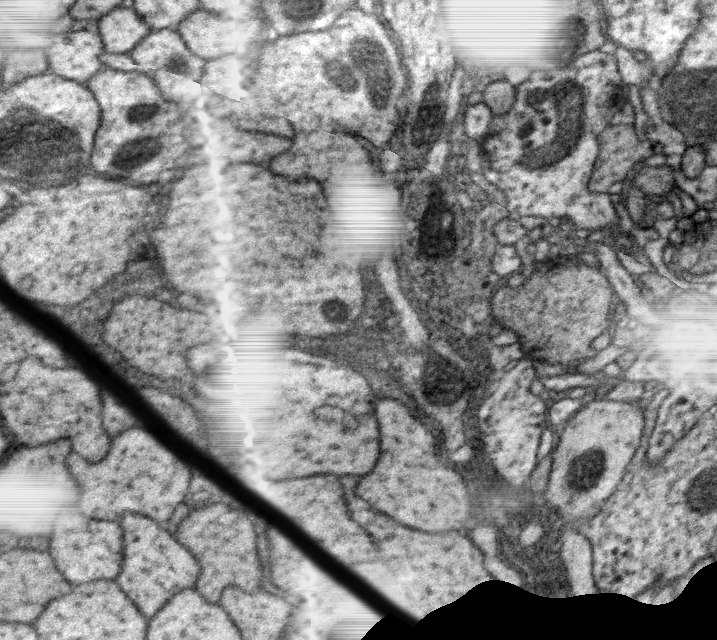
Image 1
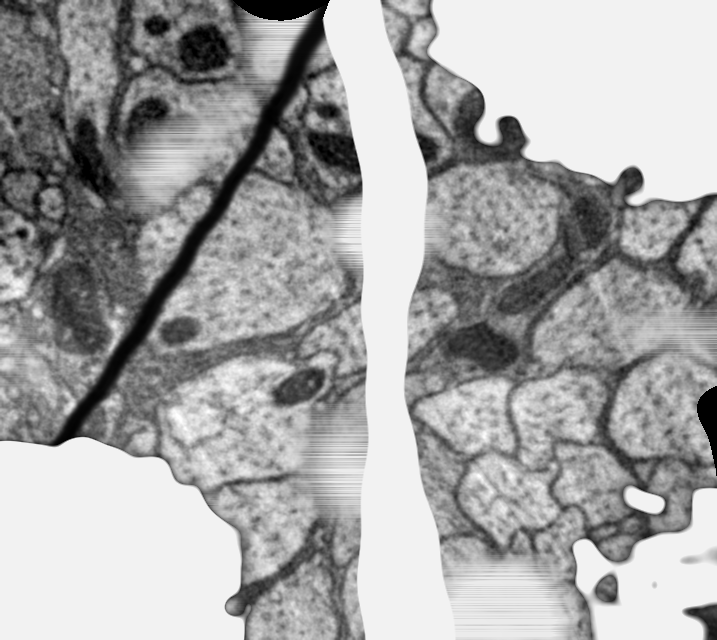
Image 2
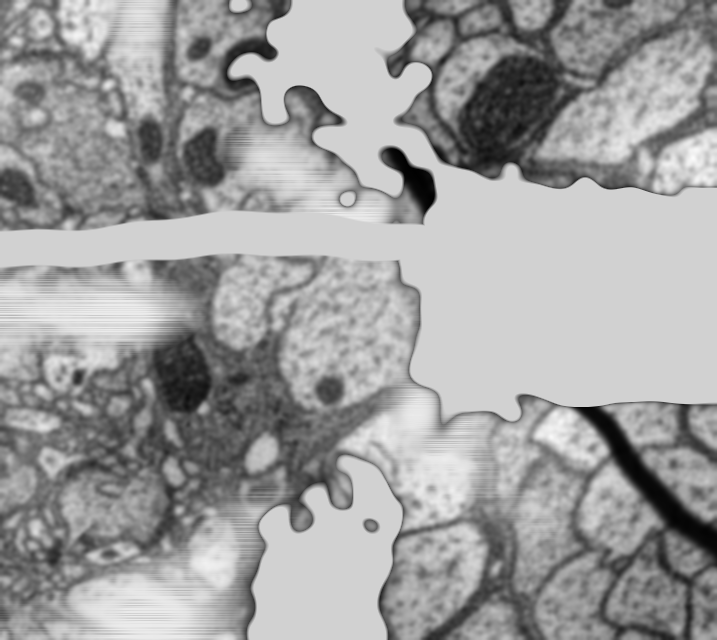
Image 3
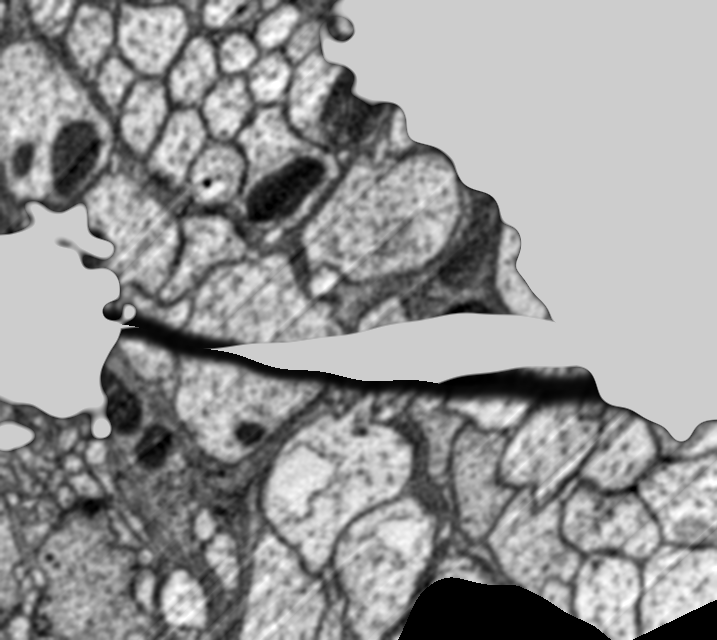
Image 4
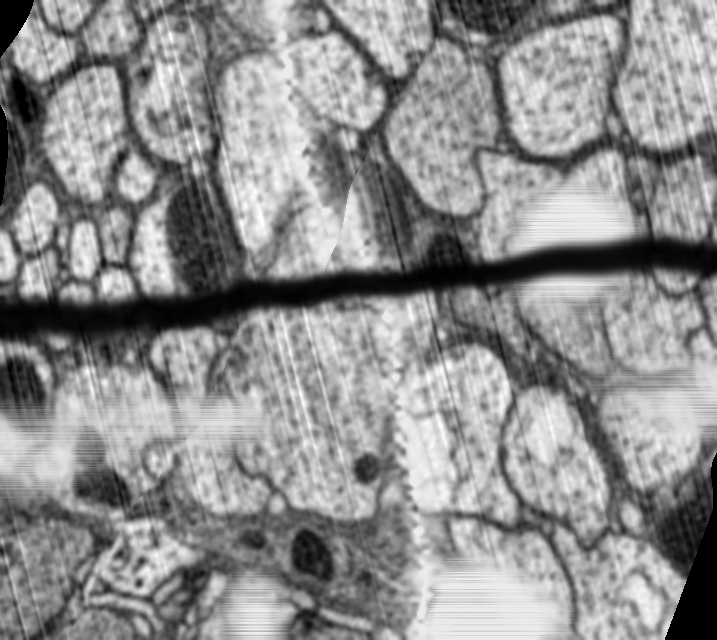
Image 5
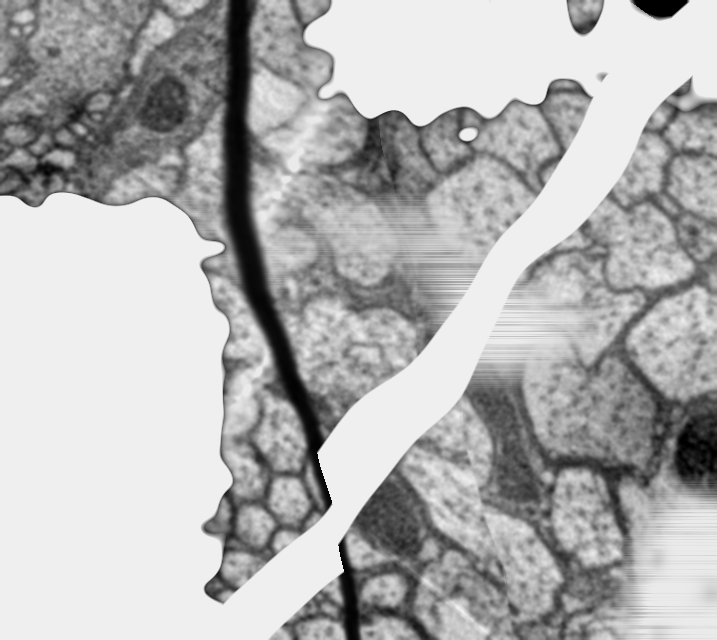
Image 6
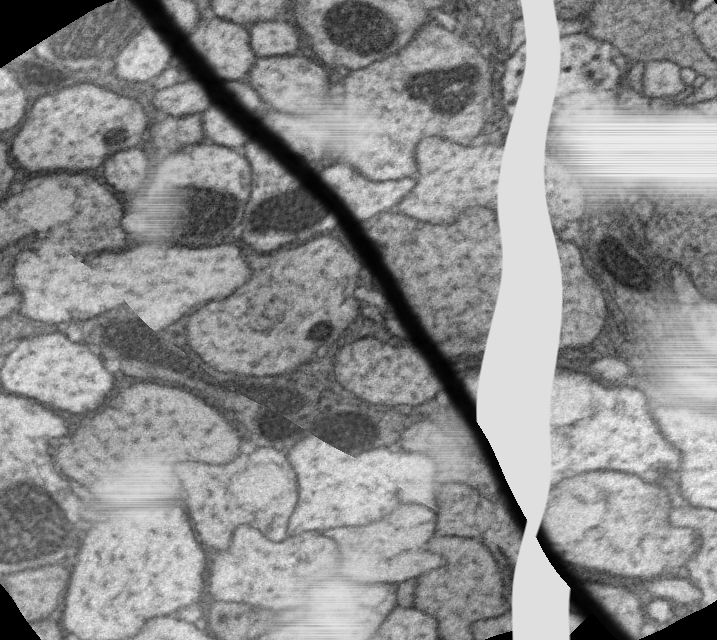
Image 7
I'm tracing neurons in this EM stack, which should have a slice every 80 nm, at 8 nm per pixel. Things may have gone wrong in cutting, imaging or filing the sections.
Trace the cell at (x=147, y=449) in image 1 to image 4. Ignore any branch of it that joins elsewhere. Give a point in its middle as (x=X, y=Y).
(x=548, y=448)

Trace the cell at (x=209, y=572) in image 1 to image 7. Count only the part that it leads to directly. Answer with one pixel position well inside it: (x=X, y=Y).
(x=468, y=588)

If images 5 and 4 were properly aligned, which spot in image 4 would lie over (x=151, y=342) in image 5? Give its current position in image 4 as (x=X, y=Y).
(x=194, y=221)

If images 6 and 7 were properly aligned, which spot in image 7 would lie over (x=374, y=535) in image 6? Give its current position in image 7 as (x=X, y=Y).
(x=176, y=191)

